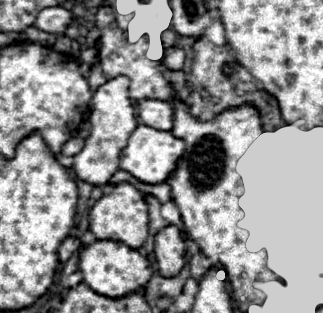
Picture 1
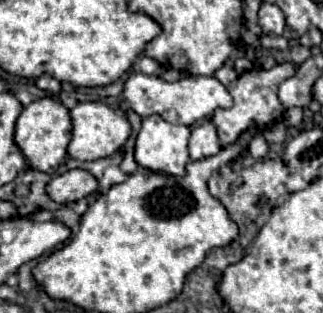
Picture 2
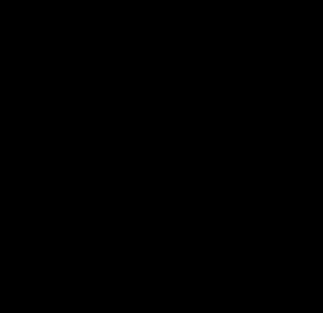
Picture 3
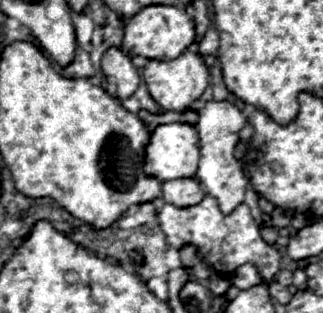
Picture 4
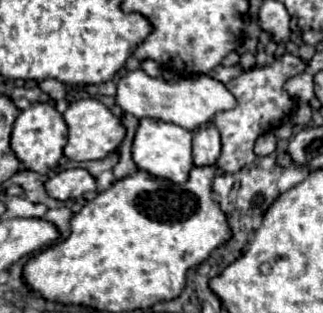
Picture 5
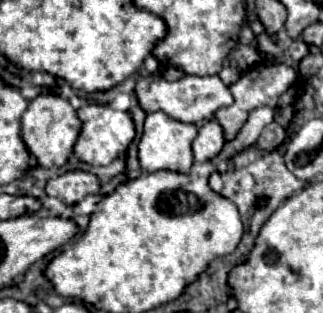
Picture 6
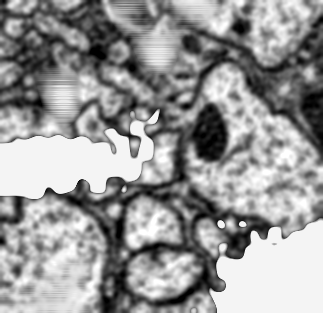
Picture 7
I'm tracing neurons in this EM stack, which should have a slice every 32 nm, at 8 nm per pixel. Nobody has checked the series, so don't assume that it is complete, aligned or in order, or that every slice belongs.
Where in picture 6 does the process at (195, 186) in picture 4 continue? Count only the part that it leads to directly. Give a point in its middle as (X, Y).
(209, 145)

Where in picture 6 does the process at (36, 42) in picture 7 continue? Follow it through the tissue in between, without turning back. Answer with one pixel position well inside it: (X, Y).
(298, 50)

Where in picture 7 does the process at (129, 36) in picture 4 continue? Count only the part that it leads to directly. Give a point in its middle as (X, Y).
(160, 273)

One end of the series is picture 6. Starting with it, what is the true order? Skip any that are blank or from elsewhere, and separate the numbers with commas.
6, 7, 2, 1, 5, 4

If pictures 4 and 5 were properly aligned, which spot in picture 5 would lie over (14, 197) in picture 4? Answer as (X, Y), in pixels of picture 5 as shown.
(179, 305)

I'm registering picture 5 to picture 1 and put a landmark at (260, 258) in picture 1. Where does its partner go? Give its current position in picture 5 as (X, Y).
(86, 271)

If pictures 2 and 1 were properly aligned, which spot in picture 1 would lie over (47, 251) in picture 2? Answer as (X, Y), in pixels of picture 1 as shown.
(228, 289)

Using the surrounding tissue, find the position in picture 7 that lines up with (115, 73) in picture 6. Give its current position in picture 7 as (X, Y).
(87, 221)

